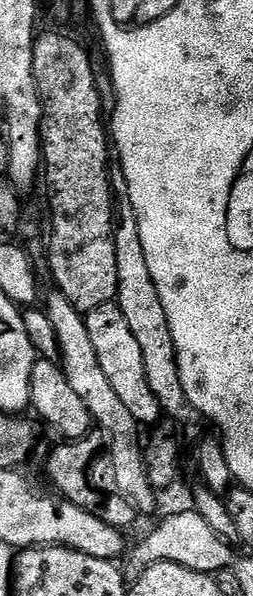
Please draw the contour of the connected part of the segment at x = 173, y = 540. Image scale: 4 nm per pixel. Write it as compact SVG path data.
M193 511L187 513L174 513L171 517L166 517L159 523L158 529L150 533L147 541L142 541L138 545L138 558L135 559L135 570L141 571L157 561L171 561L180 567L188 567L188 571L197 573L209 573L219 575L225 569L230 569L234 565L235 546L229 541L225 541L200 515Z

